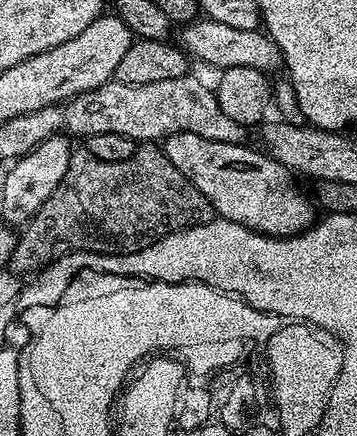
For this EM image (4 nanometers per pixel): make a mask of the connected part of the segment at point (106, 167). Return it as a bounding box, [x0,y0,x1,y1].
[16,144,214,269]

